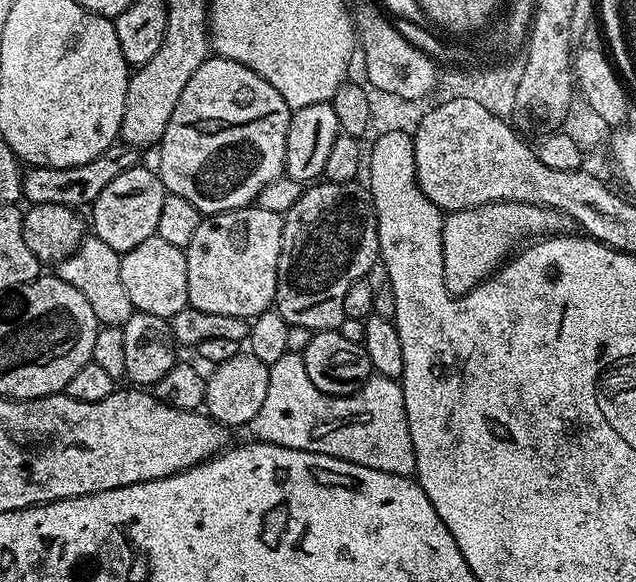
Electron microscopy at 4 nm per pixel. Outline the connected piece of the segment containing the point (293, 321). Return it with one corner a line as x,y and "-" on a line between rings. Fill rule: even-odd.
316,182
305,187
298,202
283,215
282,246
278,258
278,282
276,283
275,311
289,326
306,326
313,332
330,332
339,329
345,320
342,302
346,290
354,282
365,279
380,259
378,246
378,222
372,205
372,195
363,183
330,184

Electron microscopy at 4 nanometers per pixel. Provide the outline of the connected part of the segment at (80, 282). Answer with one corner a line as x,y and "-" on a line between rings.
88,234
85,235
83,242
65,260
59,261
54,268
55,275
60,276
62,282
70,282
70,286
74,286
74,290
78,290
78,294
82,294
86,302
90,302
90,310
94,310
97,321
109,328
123,328
134,311
130,302
130,294
126,294
126,285
122,283
120,257
121,253
110,250
110,246
102,242
102,238
98,238
95,234

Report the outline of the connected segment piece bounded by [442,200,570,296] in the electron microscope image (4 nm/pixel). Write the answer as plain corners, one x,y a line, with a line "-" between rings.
505,200
497,204
484,204
480,208
464,208
460,212
449,212
445,215
442,226
442,282
451,296
465,296
470,289
485,283
488,277
493,275
505,260
509,259
510,253
521,242
529,238
564,234
569,231
569,228
570,221
565,212

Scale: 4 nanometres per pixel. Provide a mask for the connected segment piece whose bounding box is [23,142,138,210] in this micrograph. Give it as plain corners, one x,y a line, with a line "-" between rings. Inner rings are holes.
117,142
109,146
98,158
94,158
90,162
82,162
82,166
29,167
24,172
23,199
28,200
29,205
49,204
50,206
66,206
77,210
87,209
96,201
98,194
102,194
102,190
106,190
106,186
110,186
110,182
114,182
114,178
118,178
118,174
137,167
136,156
138,156
137,149
129,148
123,142

